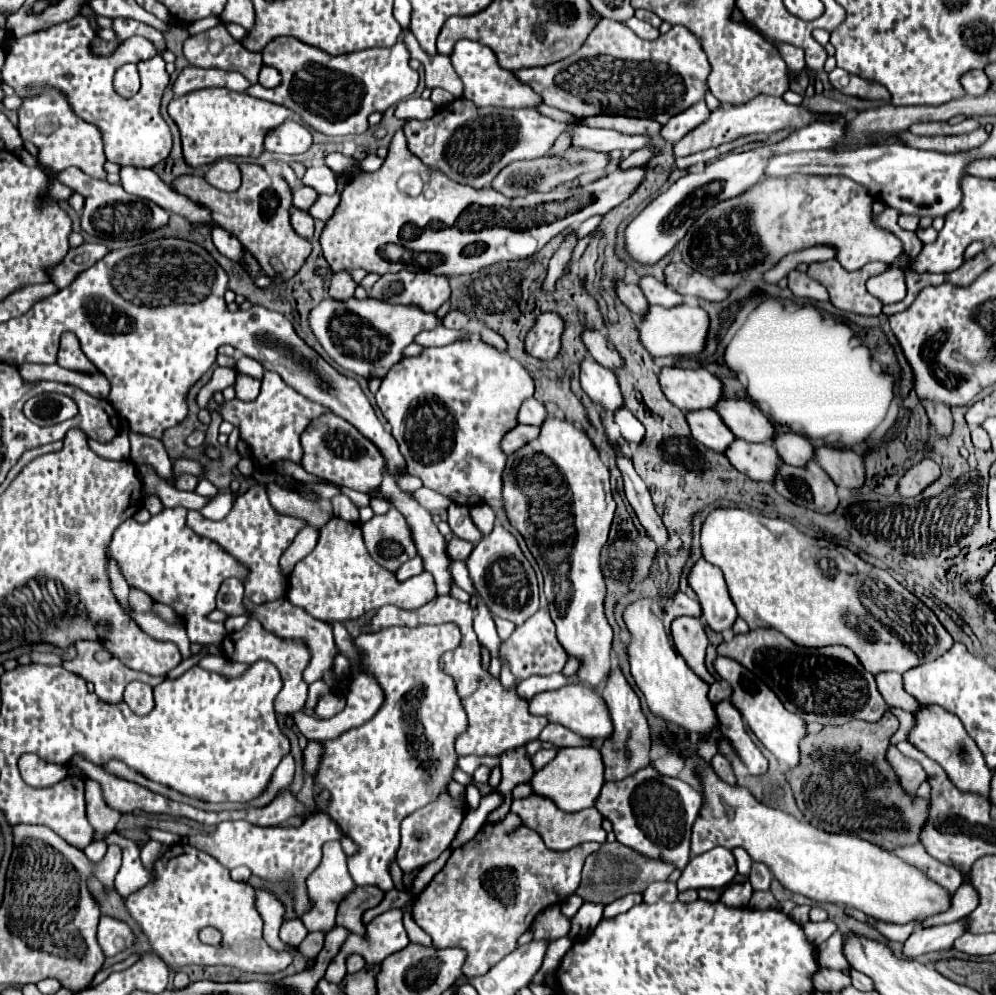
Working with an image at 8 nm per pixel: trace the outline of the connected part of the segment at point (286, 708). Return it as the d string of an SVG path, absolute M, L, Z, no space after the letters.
M246 623L244 629L240 629L240 637L236 635L228 635L224 641L222 641L222 653L224 657L232 659L232 661L260 661L260 659L266 659L270 661L278 671L280 671L280 677L282 677L282 689L280 693L276 695L276 701L274 701L274 709L276 713L282 713L282 715L290 715L290 713L296 713L296 711L302 711L304 705L306 705L306 697L308 697L308 685L304 683L302 679L302 671L306 669L308 661L310 661L310 653L304 651L302 643L282 643L278 637L272 637L266 629L262 629L260 623Z

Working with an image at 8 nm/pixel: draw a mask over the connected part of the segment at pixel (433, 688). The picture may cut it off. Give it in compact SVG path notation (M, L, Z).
M442 623L442 625L418 625L418 627L386 627L386 629L380 629L380 631L372 631L372 633L362 633L356 637L356 647L362 653L362 668L368 669L370 673L376 675L378 683L382 685L384 689L384 703L382 703L382 709L362 727L356 727L356 729L350 729L348 733L340 735L338 739L334 741L326 741L324 743L324 755L322 755L322 765L320 765L320 771L316 775L316 783L314 783L314 791L318 789L328 789L330 795L332 795L332 801L328 805L328 815L338 823L338 827L342 829L342 833L346 837L350 837L356 845L358 845L358 851L354 855L348 857L348 869L350 869L350 875L354 879L356 885L374 885L382 891L390 891L394 889L394 883L392 883L392 877L390 877L390 865L396 861L396 851L400 847L400 821L404 817L408 817L410 813L418 811L420 805L428 805L432 801L436 801L444 791L448 791L448 783L452 781L452 773L454 769L458 767L458 755L454 751L454 743L456 739L462 735L462 731L466 731L468 727L468 719L466 719L466 711L464 711L464 705L456 693L456 685L454 685L454 679L450 675L446 675L442 669L440 669L440 657L442 653L446 653L448 649L456 649L462 641L462 633L458 629L458 625L454 623Z

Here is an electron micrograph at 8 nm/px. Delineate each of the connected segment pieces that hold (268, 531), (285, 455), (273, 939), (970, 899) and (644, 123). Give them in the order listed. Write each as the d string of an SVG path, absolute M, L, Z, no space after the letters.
M262 483L250 487L244 495L240 495L236 499L236 505L232 507L230 515L226 515L226 519L210 521L210 519L204 519L198 511L188 511L186 525L192 531L196 531L198 535L204 535L204 537L220 543L226 551L230 551L238 561L242 561L250 569L250 575L244 583L246 597L250 601L268 603L268 601L276 601L284 595L286 579L282 577L278 559L284 553L284 549L292 543L294 535L306 523L296 519L296 517L288 517L288 515L282 515L282 513L274 511Z
M264 371L262 389L254 401L232 399L232 401L216 403L214 399L210 399L208 411L218 413L224 421L232 423L240 431L240 439L246 441L250 455L260 471L274 471L274 465L280 461L292 461L296 465L302 465L304 453L300 445L300 435L304 433L304 429L310 425L312 419L330 413L328 407L296 393L290 385L282 381L278 373L272 371Z
M256 891L256 893L258 893L256 907L258 907L258 911L260 911L262 919L264 919L264 941L276 951L290 951L290 953L294 953L296 947L280 941L280 937L278 937L278 929L280 929L282 919L284 919L282 903L274 895L270 895L266 891Z
M969 882L963 883L952 897L950 911L942 915L934 915L934 919L926 919L924 925L940 925L940 923L952 923L960 917L970 915L979 904L979 895Z
M594 115L580 121L588 127L602 127L602 129L614 129L624 135L648 135L654 137L660 133L662 125L654 123L650 119L630 119L624 115Z

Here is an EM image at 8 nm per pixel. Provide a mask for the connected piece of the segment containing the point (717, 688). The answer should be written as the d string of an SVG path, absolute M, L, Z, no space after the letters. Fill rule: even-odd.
M716 681L716 683L710 685L708 697L710 697L710 701L712 701L714 705L716 705L718 701L722 701L722 699L730 699L730 695L732 695L732 689L730 689L730 687L724 687L720 681Z

